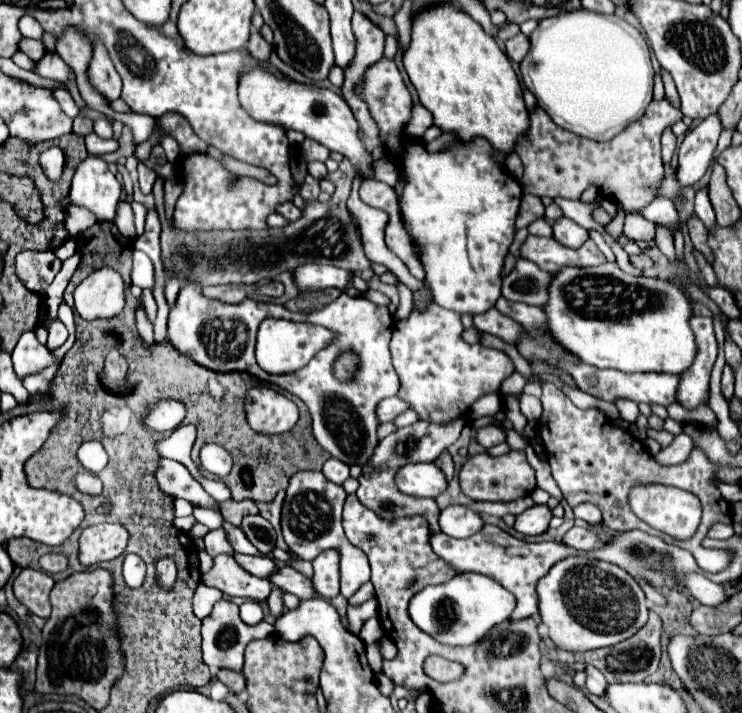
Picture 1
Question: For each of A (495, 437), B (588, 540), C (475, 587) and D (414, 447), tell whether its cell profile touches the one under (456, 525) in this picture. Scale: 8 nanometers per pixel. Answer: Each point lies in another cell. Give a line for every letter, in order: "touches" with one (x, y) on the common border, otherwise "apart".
A: apart
B: apart
C: apart
D: touches (438, 521)

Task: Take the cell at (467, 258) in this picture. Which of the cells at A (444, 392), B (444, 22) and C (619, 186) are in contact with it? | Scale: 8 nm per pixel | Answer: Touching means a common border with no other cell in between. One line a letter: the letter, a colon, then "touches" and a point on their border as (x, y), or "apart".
A: touches (446, 307)
B: touches (480, 138)
C: touches (520, 186)

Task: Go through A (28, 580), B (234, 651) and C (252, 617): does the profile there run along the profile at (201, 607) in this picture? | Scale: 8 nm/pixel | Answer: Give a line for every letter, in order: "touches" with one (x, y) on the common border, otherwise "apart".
A: apart
B: touches (212, 609)
C: apart

